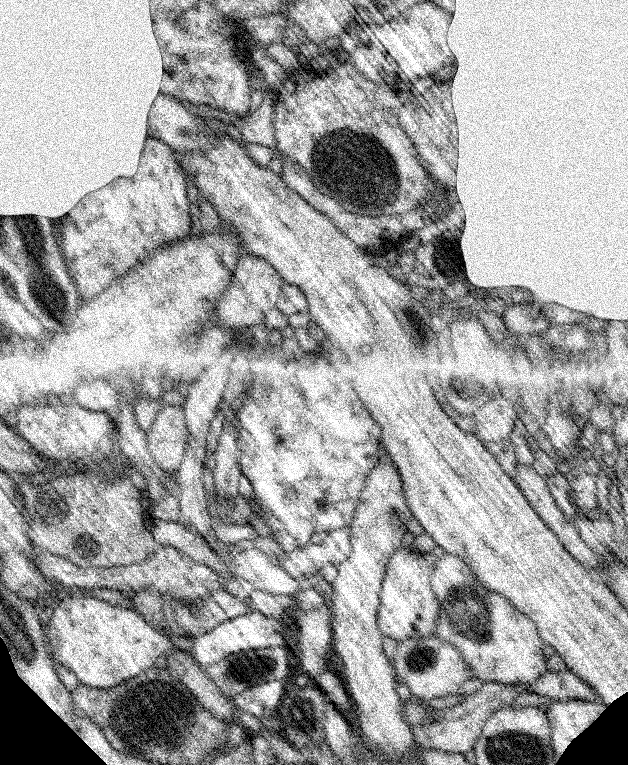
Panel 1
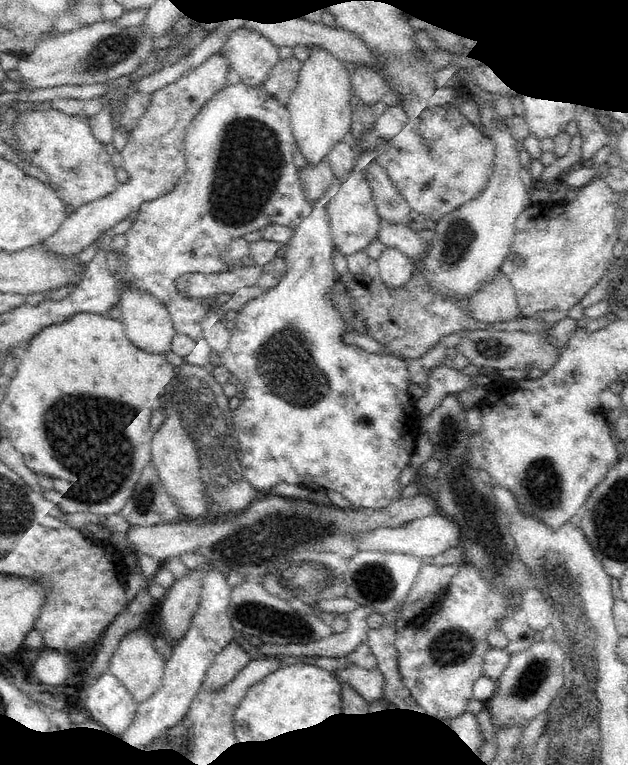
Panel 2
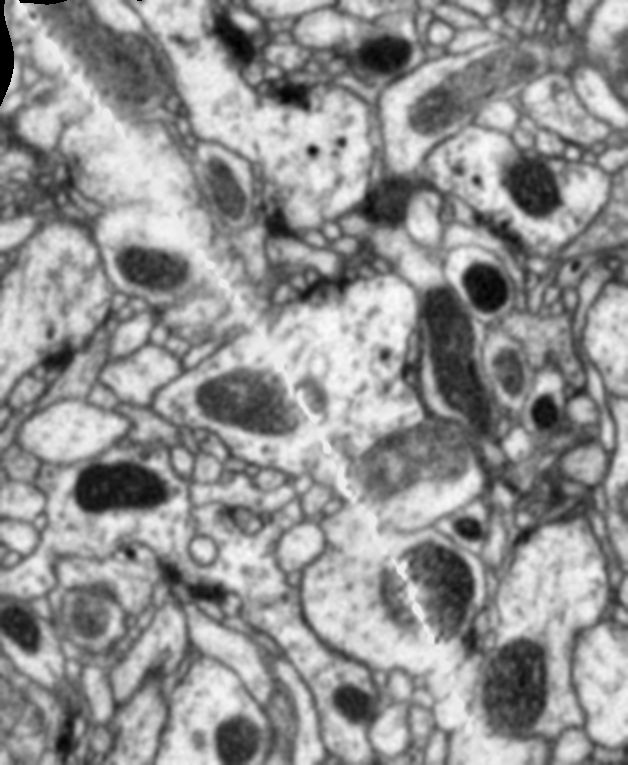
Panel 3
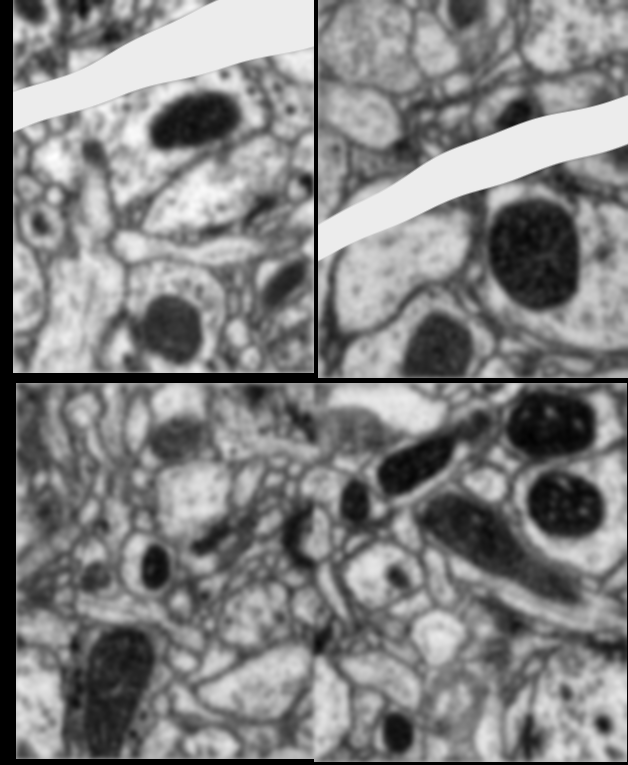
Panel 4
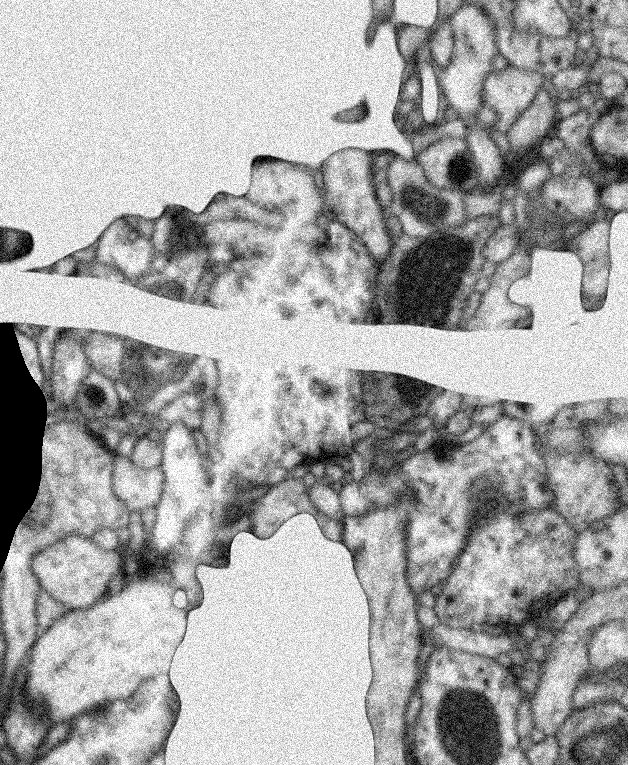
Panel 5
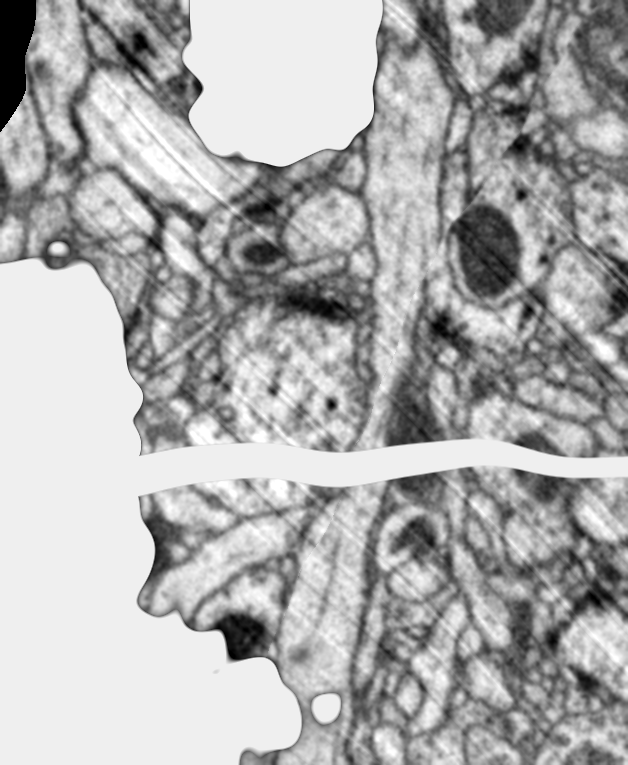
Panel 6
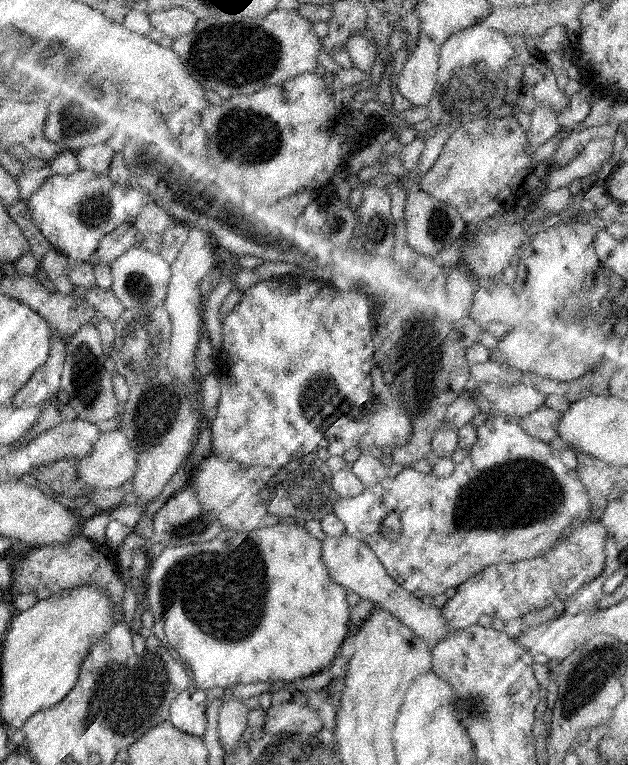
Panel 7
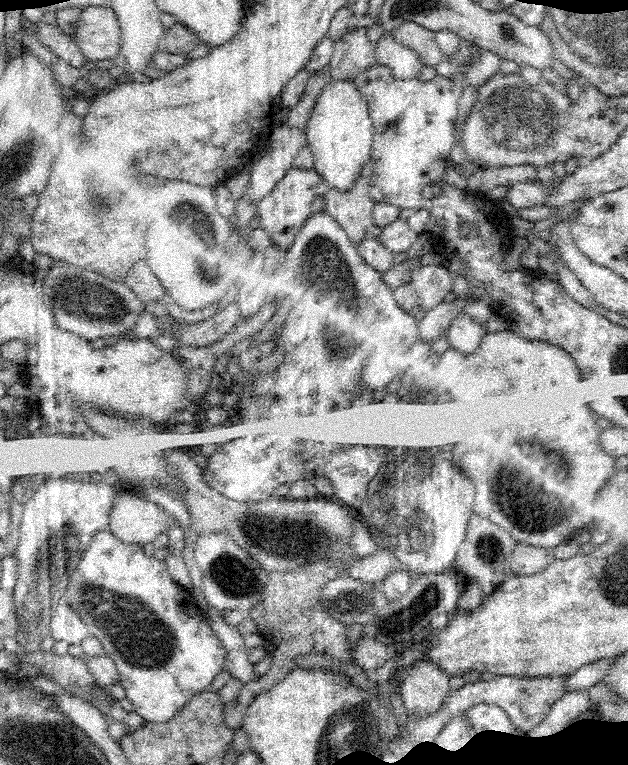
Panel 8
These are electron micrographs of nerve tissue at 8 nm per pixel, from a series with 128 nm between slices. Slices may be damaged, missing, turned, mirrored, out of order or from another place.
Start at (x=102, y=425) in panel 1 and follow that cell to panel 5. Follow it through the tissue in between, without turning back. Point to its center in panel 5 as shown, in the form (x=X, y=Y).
(x=75, y=571)

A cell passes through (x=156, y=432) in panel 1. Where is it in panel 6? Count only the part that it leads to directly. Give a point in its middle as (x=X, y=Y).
(x=172, y=298)

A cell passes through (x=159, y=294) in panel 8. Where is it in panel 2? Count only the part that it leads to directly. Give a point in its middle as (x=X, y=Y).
(x=495, y=301)

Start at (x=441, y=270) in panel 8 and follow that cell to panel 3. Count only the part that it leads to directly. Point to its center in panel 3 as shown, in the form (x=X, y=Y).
(x=241, y=494)

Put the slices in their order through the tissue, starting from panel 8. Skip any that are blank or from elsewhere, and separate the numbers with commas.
8, 3, 2, 7, 4, 5, 6, 1

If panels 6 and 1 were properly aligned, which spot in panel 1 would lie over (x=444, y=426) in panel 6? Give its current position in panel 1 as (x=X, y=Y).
(x=450, y=307)

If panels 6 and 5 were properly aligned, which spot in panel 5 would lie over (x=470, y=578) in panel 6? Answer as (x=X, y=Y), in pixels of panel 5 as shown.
(x=494, y=173)

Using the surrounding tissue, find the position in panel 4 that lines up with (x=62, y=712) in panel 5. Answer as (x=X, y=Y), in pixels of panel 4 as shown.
(x=386, y=297)

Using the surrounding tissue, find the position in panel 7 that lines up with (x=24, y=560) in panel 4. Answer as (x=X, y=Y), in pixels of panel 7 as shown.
(x=308, y=181)

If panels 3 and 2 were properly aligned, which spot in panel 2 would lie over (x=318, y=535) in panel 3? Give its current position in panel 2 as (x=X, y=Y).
(x=161, y=350)

